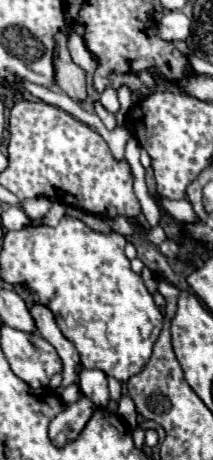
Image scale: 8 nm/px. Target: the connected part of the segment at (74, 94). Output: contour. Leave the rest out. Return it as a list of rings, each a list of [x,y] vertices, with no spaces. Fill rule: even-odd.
[[[58,32],[54,36],[56,40],[56,50],[54,50],[54,82],[60,86],[64,94],[70,98],[84,102],[86,100],[86,82],[84,82],[84,72],[72,62],[68,44],[66,44],[66,34]]]

